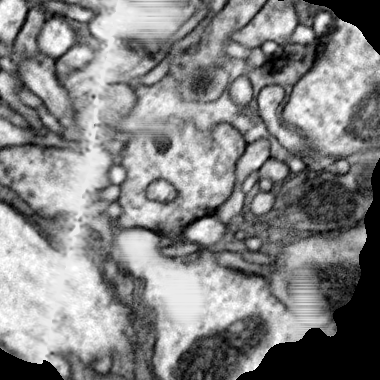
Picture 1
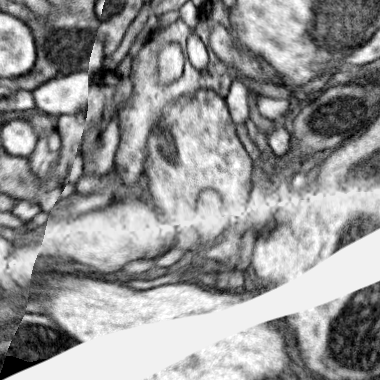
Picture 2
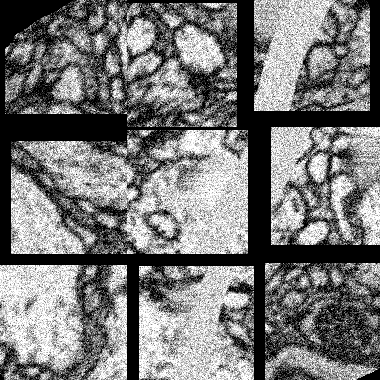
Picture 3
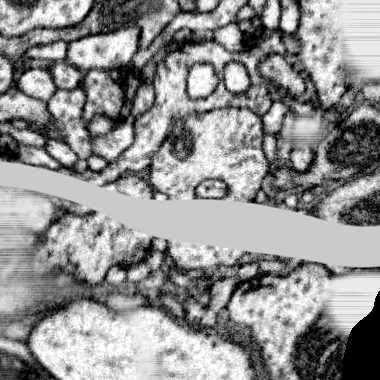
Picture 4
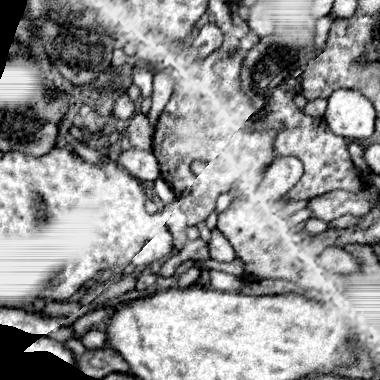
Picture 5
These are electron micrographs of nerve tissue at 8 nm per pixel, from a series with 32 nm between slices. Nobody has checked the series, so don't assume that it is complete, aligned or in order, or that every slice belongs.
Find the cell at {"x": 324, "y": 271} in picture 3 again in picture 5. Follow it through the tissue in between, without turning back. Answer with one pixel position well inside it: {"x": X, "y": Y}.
{"x": 142, "y": 76}

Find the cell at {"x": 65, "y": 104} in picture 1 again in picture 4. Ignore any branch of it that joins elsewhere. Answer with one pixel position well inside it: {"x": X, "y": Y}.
{"x": 14, "y": 104}

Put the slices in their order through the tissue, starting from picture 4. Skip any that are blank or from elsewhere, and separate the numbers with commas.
4, 2, 3, 1, 5

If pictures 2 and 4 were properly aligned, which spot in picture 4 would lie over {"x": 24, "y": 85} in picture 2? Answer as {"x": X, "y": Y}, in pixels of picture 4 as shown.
{"x": 66, "y": 36}

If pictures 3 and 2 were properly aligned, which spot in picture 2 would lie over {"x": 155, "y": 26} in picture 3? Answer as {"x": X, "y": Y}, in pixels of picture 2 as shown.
{"x": 23, "y": 119}

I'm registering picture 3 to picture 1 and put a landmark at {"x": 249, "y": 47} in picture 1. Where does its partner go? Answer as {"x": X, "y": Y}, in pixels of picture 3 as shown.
{"x": 343, "y": 132}

